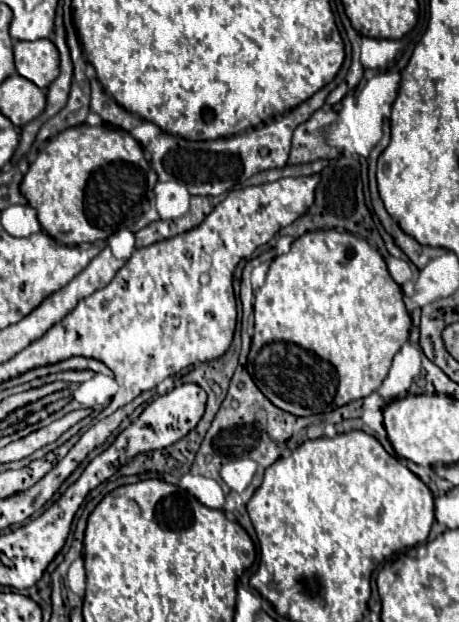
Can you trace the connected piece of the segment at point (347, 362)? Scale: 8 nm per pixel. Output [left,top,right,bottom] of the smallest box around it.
[250,231,412,417]

